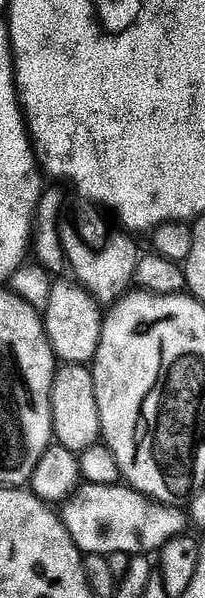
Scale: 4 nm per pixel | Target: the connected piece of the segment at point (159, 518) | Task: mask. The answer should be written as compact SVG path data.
M85 483L80 491L64 506L63 522L69 536L77 542L82 553L90 555L125 554L125 557L160 552L172 539L186 534L187 515L180 506L158 503L148 499L128 485L108 487Z

